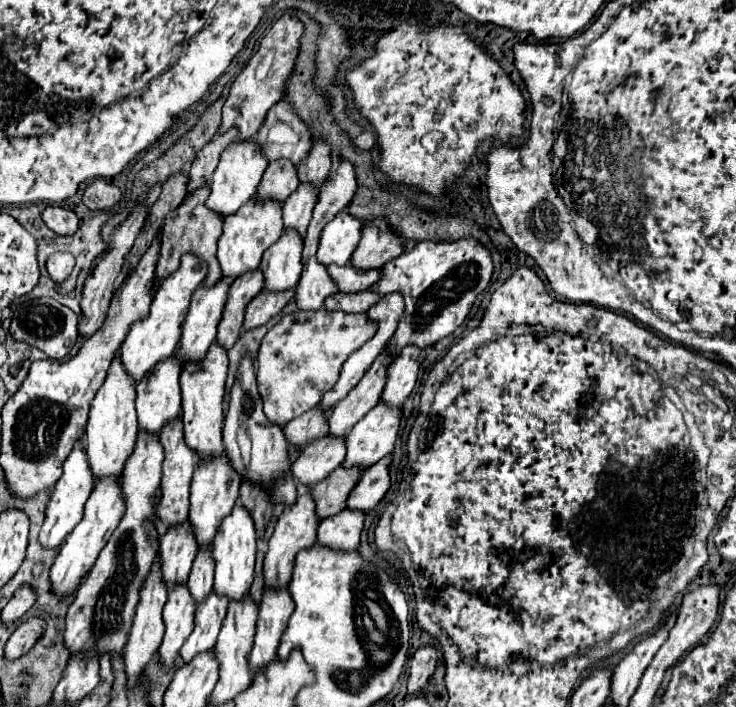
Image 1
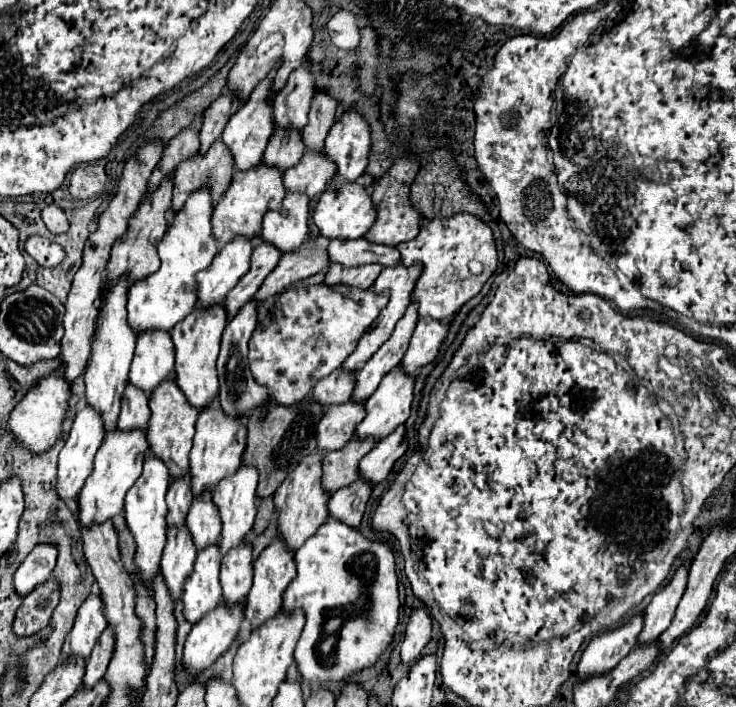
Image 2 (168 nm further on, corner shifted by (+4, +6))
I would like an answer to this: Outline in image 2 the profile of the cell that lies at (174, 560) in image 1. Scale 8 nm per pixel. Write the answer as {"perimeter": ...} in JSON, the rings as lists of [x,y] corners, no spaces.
{"perimeter":[[[187,474],[179,482],[171,482],[167,492],[167,506],[167,524],[181,526],[191,508],[191,482],[187,482]]]}

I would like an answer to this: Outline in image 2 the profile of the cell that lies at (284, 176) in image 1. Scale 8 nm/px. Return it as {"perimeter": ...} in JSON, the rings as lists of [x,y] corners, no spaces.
{"perimeter":[[[275,130],[269,138],[269,146],[265,150],[265,164],[279,166],[281,170],[287,170],[295,166],[305,152],[301,134],[287,134],[287,130]]]}

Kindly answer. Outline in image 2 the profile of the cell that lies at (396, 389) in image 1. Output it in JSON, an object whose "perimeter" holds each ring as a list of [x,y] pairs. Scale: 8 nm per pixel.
{"perimeter":[[[421,318],[413,332],[409,350],[401,362],[403,368],[407,372],[415,374],[419,368],[433,362],[441,350],[441,344],[445,342],[447,334],[449,334],[449,324],[435,322],[433,318]]]}

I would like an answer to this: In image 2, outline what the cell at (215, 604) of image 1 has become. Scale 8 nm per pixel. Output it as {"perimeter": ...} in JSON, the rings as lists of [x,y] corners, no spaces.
{"perimeter":[[[207,546],[203,554],[197,554],[191,578],[183,586],[183,604],[185,618],[195,624],[203,614],[213,610],[221,602],[219,586],[219,564],[221,564],[219,546]]]}

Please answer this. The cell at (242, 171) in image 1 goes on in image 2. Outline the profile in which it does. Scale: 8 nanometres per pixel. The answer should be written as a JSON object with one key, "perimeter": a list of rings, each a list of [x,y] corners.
{"perimeter":[[[271,70],[259,84],[257,88],[251,92],[249,100],[245,100],[245,104],[231,116],[229,124],[225,126],[223,134],[221,134],[221,140],[227,144],[227,148],[231,150],[233,158],[235,158],[235,172],[245,172],[253,166],[257,166],[263,158],[263,152],[267,148],[267,140],[271,138],[273,134],[273,128],[275,128],[275,116],[273,116],[273,110],[271,110],[271,86],[273,86],[273,76],[275,76],[275,70]]]}

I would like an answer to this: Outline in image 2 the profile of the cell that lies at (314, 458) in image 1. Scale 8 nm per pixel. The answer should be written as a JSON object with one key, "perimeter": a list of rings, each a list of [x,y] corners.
{"perimeter":[[[349,398],[343,406],[331,406],[317,426],[317,450],[339,450],[355,434],[355,426],[363,420],[363,402]]]}

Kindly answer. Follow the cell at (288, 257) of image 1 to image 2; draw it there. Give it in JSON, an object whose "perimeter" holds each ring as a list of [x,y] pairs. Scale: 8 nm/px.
{"perimeter":[[[285,194],[279,210],[269,210],[263,218],[261,236],[281,252],[293,252],[309,234],[309,202],[303,194]]]}

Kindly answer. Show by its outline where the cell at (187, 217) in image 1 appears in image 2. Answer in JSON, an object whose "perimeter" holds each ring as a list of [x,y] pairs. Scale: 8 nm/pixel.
{"perimeter":[[[219,138],[207,154],[195,154],[189,160],[179,162],[175,168],[175,188],[173,188],[173,212],[181,210],[183,202],[193,190],[199,190],[201,186],[209,186],[213,194],[213,202],[217,204],[223,192],[227,190],[227,184],[231,182],[233,166],[231,166],[231,154],[227,154],[227,148]]]}

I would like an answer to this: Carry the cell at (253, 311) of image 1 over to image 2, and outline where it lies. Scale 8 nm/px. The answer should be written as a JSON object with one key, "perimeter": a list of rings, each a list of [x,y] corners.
{"perimeter":[[[321,234],[315,236],[315,242],[311,242],[311,238],[307,238],[307,242],[303,242],[303,246],[299,246],[299,250],[295,250],[295,254],[281,256],[275,270],[265,278],[263,286],[255,294],[255,300],[265,300],[269,296],[277,296],[279,292],[287,290],[295,282],[321,272],[327,264],[329,264],[327,238],[321,238]]]}

